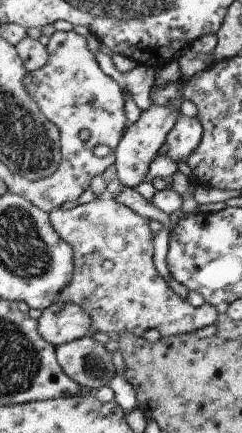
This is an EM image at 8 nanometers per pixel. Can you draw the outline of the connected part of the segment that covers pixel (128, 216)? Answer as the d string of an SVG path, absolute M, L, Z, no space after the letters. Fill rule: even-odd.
M104 196L69 210L62 208L51 210L48 212L48 220L57 235L71 246L74 255L71 281L58 293L56 303L77 304L89 314L90 331L87 335L91 336L95 332L106 334L113 331L117 335L121 332L129 332L141 336L144 331L155 328L161 336L177 334L189 336L221 319L214 305L204 302L199 307L192 307L167 286L166 281L159 276L153 266L151 241L154 235L149 233L148 219L116 203L113 198Z

